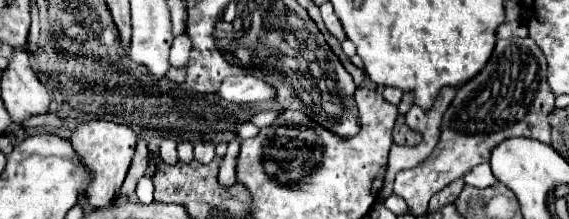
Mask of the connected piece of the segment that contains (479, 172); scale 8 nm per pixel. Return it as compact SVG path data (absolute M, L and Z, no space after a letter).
M484 162L484 164L478 164L476 168L472 168L468 174L464 174L464 182L470 184L470 186L478 186L478 188L486 188L490 184L494 184L494 174L490 170L490 164Z

